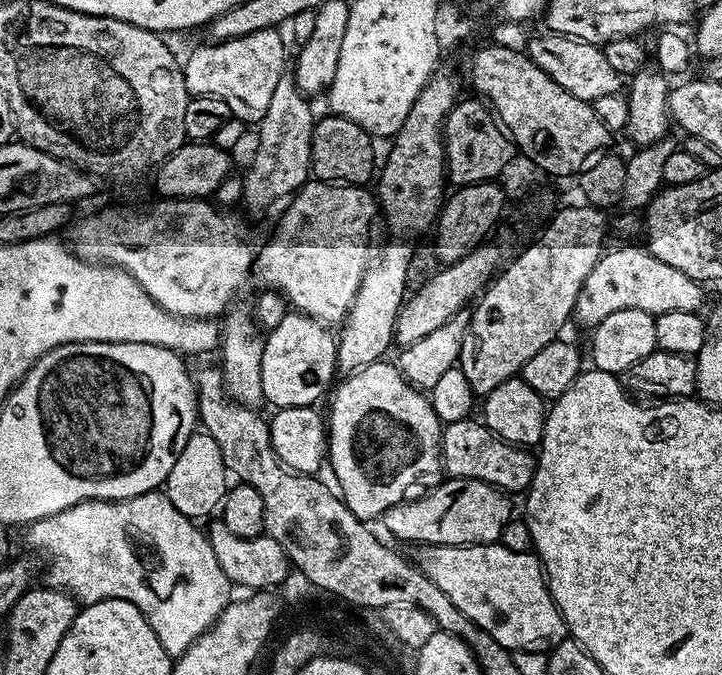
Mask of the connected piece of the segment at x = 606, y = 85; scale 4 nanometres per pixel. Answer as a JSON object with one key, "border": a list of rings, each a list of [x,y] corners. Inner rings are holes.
{"border":[[[543,35],[536,36],[529,42],[526,55],[539,68],[546,70],[546,74],[550,74],[550,78],[554,78],[554,82],[558,82],[562,90],[570,90],[574,98],[589,102],[602,98],[602,94],[621,91],[622,77],[614,70],[614,66],[610,66],[610,62],[606,62],[603,47],[587,44],[584,40],[575,40],[572,36]]]}

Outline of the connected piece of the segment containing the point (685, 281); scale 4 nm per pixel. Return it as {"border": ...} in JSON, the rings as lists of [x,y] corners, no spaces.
{"border":[[[618,246],[613,252],[605,251],[600,257],[600,261],[586,274],[586,282],[582,282],[582,290],[578,290],[578,298],[574,302],[572,311],[575,323],[585,324],[588,330],[596,327],[602,318],[607,318],[609,314],[614,314],[614,310],[646,310],[650,315],[658,317],[666,314],[670,310],[690,310],[700,312],[704,304],[704,292],[701,281],[690,278],[682,274],[682,270],[676,270],[674,266],[668,266],[662,262],[662,258],[654,258],[654,254],[649,252],[647,247],[628,248],[632,246]]]}

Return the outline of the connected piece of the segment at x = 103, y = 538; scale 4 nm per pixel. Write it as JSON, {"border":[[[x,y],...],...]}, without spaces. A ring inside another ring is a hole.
{"border":[[[163,491],[138,494],[129,500],[87,500],[53,516],[27,525],[28,544],[48,559],[47,587],[67,592],[81,605],[103,600],[125,600],[138,606],[146,622],[158,634],[158,642],[173,658],[211,628],[230,603],[230,582],[214,558],[207,535],[195,528],[193,521],[174,510]]]}

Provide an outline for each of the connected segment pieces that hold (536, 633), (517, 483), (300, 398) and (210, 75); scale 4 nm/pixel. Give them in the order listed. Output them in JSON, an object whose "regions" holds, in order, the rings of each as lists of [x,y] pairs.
{"regions":[[[[469,544],[469,545],[425,545],[421,547],[417,552],[418,558],[416,558],[416,565],[421,571],[426,574],[428,578],[432,582],[437,583],[439,587],[447,595],[449,595],[450,600],[454,603],[454,606],[458,606],[458,610],[462,612],[462,614],[466,614],[468,618],[472,622],[474,622],[480,629],[486,630],[488,634],[500,646],[504,649],[517,652],[517,651],[532,651],[532,652],[546,652],[551,648],[555,647],[557,644],[560,644],[561,641],[567,639],[568,631],[565,626],[564,619],[561,616],[561,612],[557,608],[557,604],[554,602],[552,595],[548,590],[548,585],[546,583],[546,577],[543,571],[543,568],[540,565],[540,559],[536,556],[535,553],[529,552],[518,552],[514,550],[507,550],[501,544]]],[[[476,418],[443,425],[440,433],[440,459],[442,468],[449,477],[465,476],[492,484],[501,492],[527,493],[536,473],[536,456],[527,447],[508,444],[495,436],[488,427]]],[[[289,310],[286,318],[278,322],[278,326],[267,329],[264,336],[264,349],[262,350],[262,390],[264,398],[273,409],[289,408],[290,406],[315,405],[333,387],[332,375],[337,375],[336,366],[337,337],[333,329],[322,320],[307,316],[305,312]]],[[[274,28],[258,30],[254,34],[246,34],[242,38],[229,38],[219,42],[208,42],[205,48],[196,48],[183,61],[184,81],[192,96],[213,96],[224,100],[230,106],[233,117],[244,121],[245,125],[255,125],[266,114],[270,107],[270,98],[278,86],[278,78],[286,75],[284,68],[284,40],[281,33]]]]}

